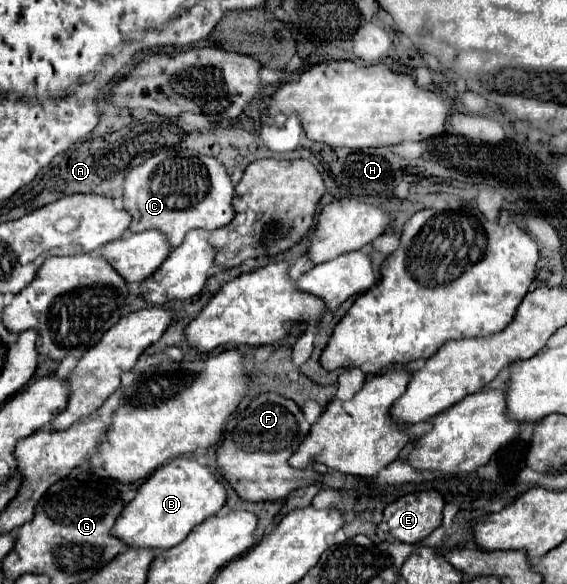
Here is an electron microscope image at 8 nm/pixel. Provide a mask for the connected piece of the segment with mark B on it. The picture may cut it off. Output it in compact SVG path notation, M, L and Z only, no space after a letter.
M180 456L160 466L146 478L146 482L136 490L136 498L124 506L112 534L122 538L122 542L130 548L168 550L180 544L194 526L216 514L224 502L226 490L222 482L212 476L206 466Z

